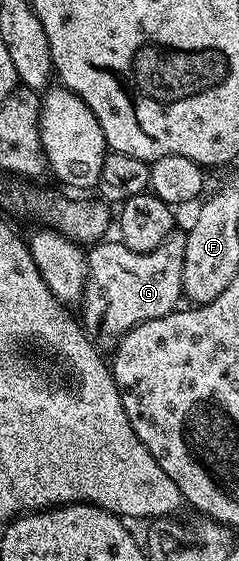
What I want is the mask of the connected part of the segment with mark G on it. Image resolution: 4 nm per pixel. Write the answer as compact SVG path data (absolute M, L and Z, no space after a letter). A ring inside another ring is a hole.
M118 240L108 241L95 243L86 254L88 271L82 322L89 331L100 330L101 336L112 344L138 324L165 318L181 305L186 254L157 254L154 250L134 252Z

